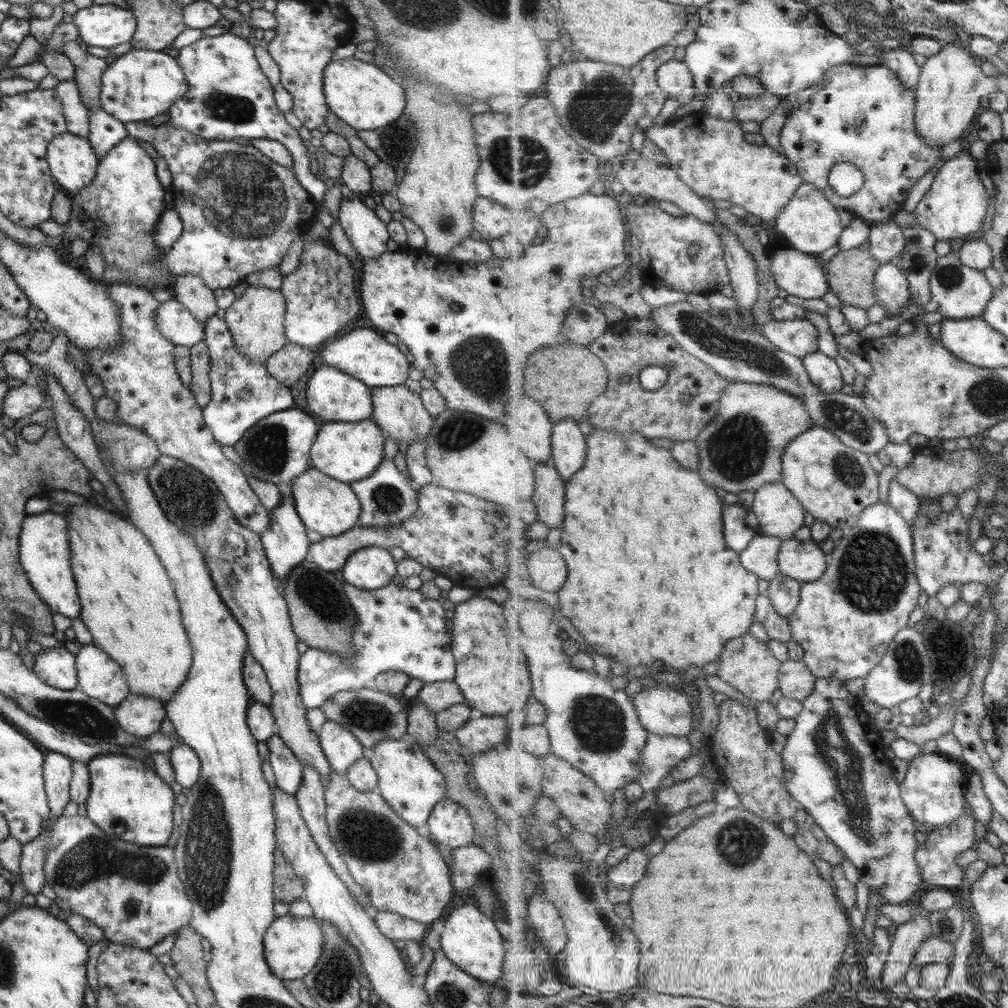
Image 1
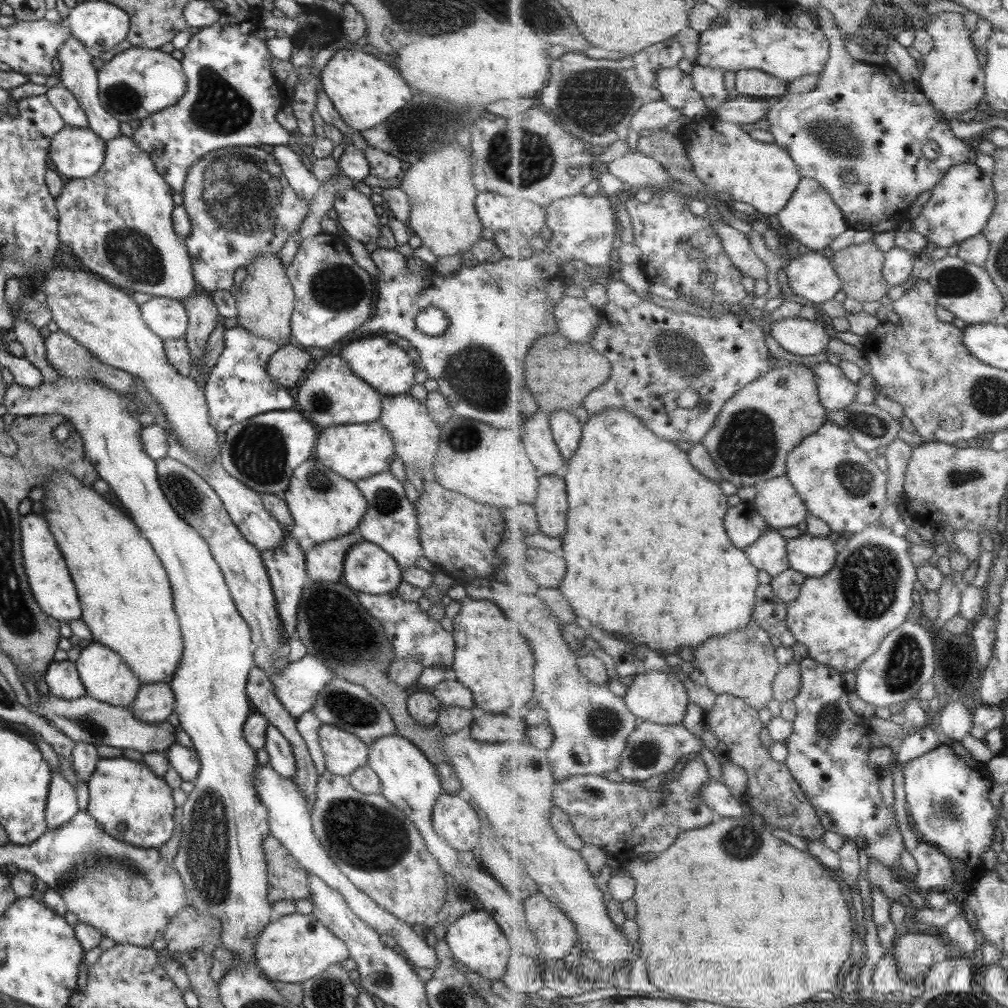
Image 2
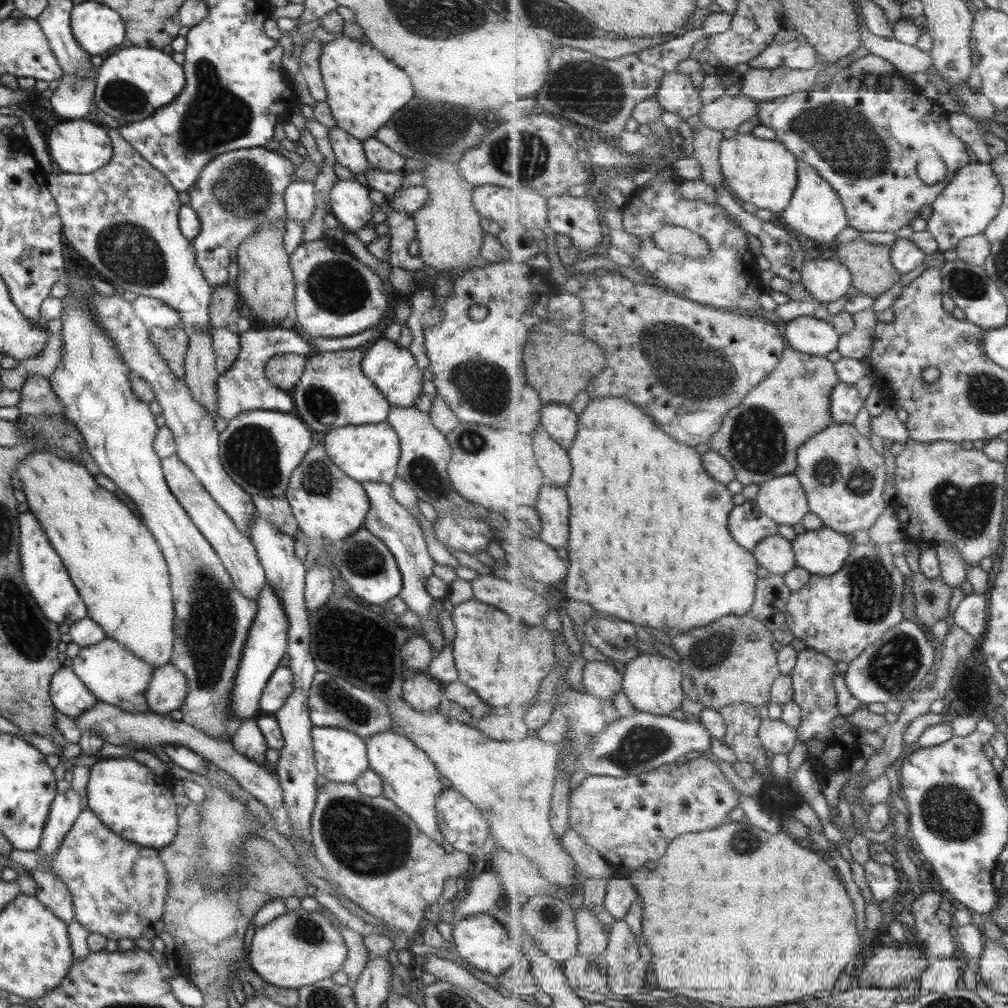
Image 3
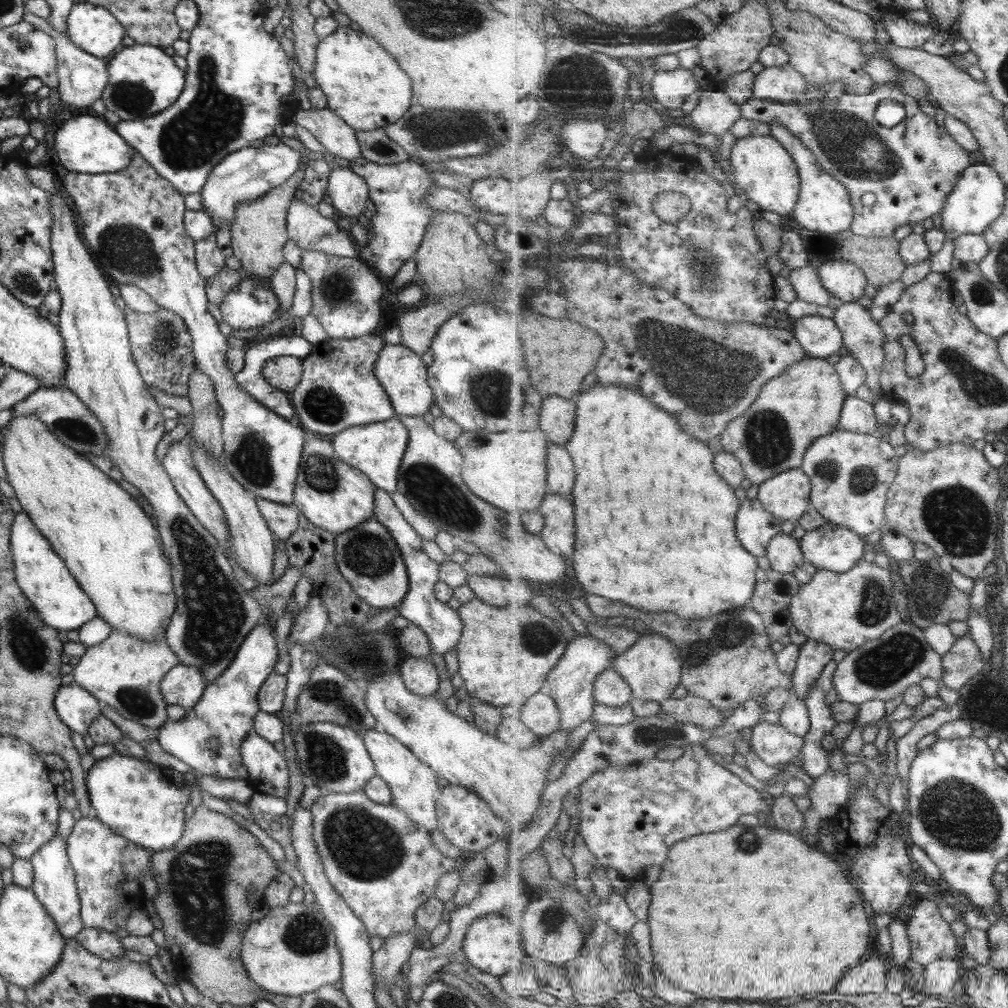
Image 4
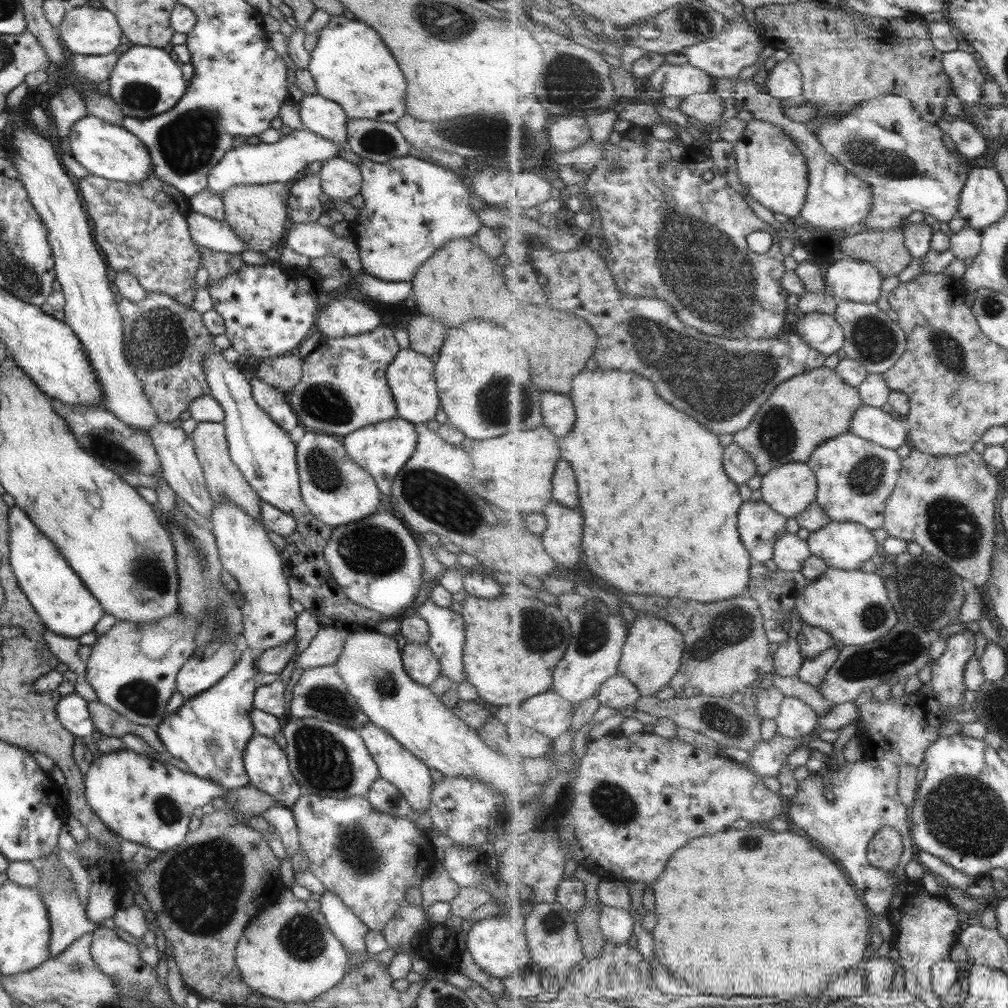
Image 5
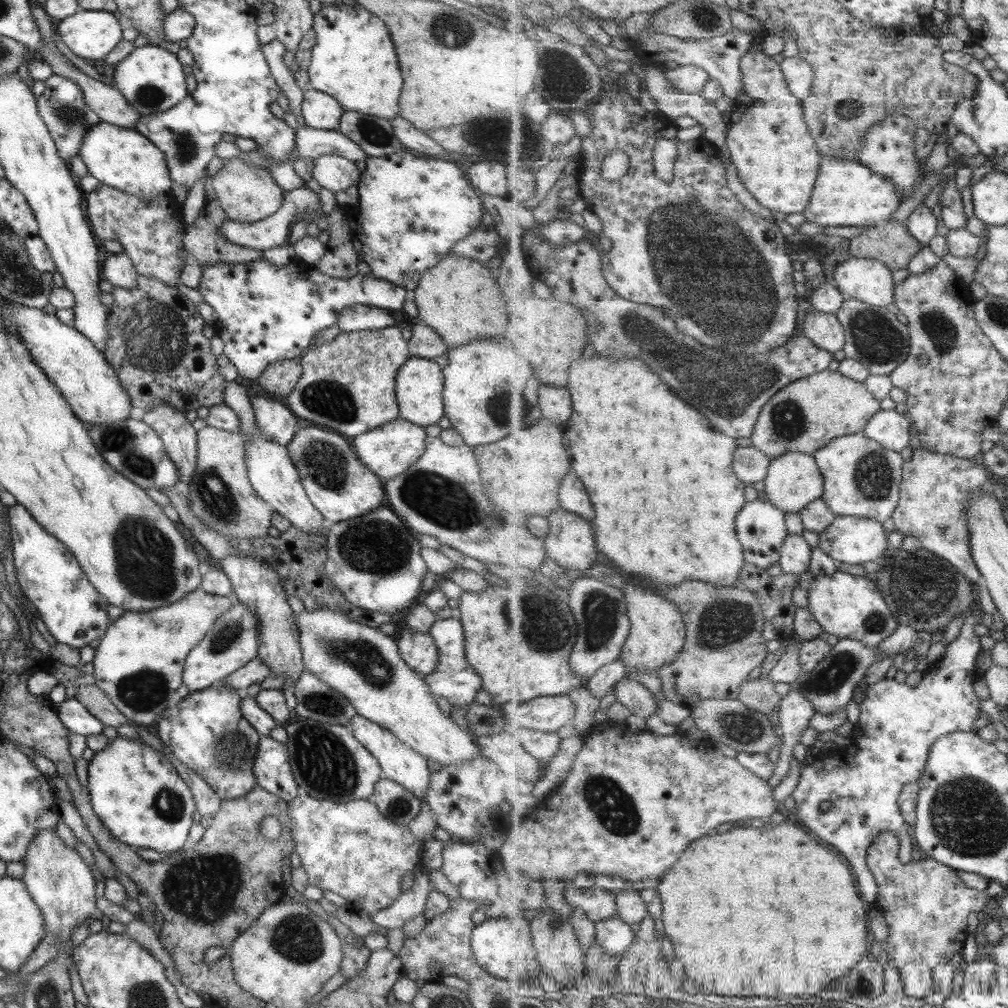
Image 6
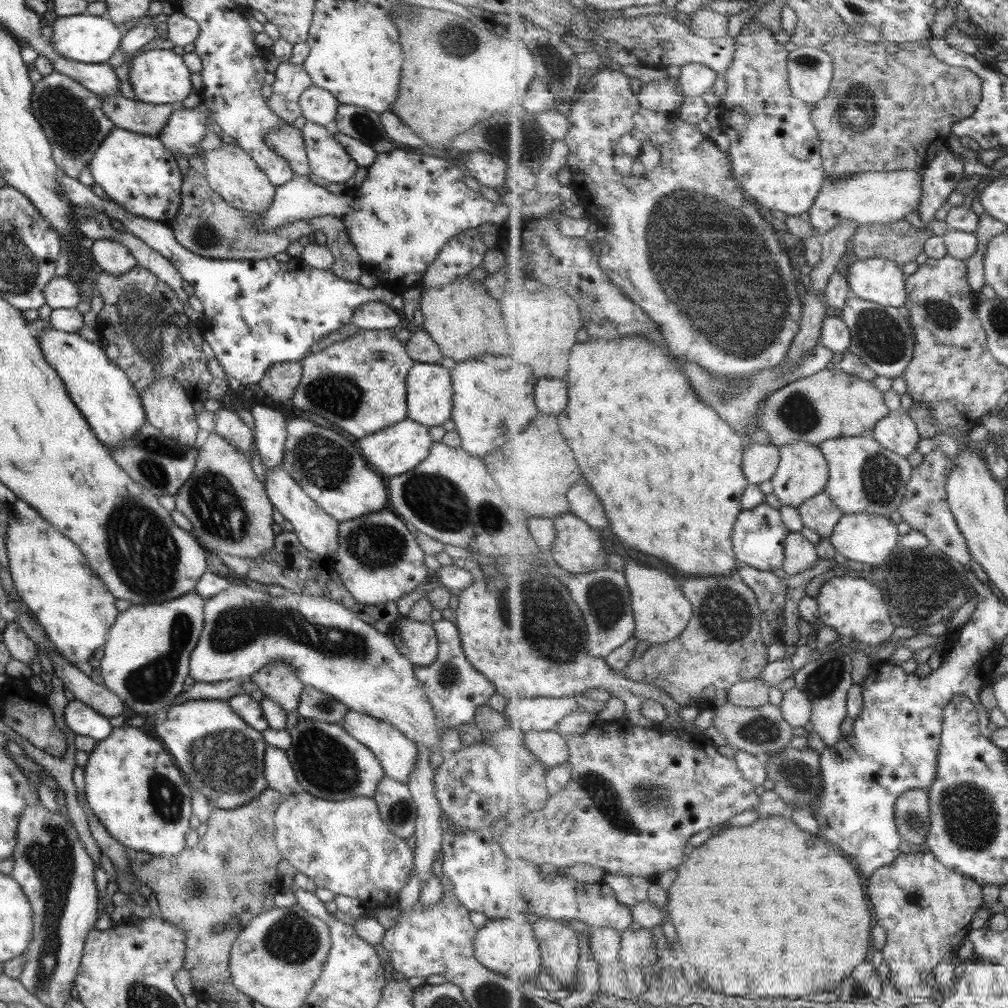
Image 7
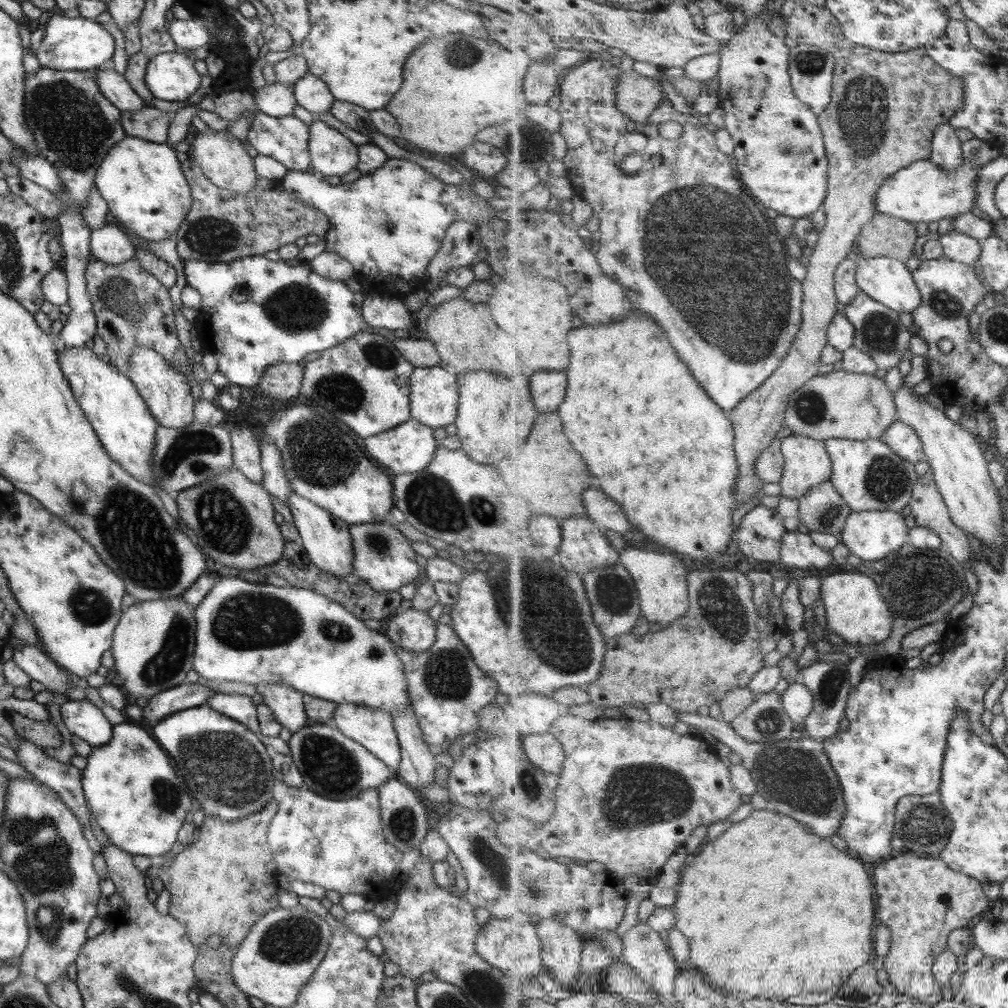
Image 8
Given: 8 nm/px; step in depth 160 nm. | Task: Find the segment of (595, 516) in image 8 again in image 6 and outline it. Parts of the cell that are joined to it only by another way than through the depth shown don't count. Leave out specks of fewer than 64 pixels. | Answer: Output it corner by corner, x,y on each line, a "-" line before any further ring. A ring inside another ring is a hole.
573,472
565,478
565,484
561,486
561,506
569,508
569,512
576,512
590,522
595,518
593,502
587,494
587,488

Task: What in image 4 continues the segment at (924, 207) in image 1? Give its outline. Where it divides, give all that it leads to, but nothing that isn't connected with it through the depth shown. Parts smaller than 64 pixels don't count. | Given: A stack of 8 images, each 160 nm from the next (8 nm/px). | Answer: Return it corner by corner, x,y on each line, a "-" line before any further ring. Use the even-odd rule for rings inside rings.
985,162
974,164
965,169
955,190
947,199
945,208
940,212
942,232
947,238
957,239
965,234
983,234
1000,218
1006,207
1007,184
1000,173

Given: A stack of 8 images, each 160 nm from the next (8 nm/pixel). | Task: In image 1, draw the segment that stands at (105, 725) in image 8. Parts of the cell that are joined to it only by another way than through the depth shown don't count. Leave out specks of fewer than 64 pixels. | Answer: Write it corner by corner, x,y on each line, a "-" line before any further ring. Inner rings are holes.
63,644
43,648
42,651
34,654
30,669
39,680
53,688
59,690
77,688
74,656

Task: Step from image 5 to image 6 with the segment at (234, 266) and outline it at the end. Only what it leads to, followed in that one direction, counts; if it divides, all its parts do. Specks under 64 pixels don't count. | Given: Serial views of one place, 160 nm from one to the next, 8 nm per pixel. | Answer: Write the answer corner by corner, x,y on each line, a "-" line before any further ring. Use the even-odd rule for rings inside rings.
207,198
197,219
183,228
184,250
197,260
200,267
216,262
248,263
261,258
261,250
231,244
218,234
218,226
225,219
218,201

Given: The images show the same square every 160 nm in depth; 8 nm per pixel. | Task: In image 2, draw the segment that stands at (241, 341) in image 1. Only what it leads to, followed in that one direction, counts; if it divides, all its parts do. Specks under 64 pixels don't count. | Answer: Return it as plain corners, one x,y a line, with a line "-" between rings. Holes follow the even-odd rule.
260,254
251,264
245,266
243,282
238,285
235,295
237,309
237,327
245,329
247,333
259,339
269,339
277,345
291,343
290,339
290,314
293,310
293,291
276,254

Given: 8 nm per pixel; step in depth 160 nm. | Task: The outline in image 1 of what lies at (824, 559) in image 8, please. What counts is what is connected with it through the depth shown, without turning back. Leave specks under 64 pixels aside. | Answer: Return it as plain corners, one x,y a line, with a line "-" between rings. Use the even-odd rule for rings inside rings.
765,534
757,535
751,544
740,553
741,564
749,572
754,572
760,578
771,581
779,574
779,553
783,538

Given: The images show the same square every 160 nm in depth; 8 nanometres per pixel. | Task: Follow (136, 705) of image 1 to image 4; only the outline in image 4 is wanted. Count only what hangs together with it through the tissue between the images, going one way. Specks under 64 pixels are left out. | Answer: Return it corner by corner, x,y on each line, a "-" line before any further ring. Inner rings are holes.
174,664
159,681
159,692
164,703
177,704
189,710
199,700
206,682
196,668

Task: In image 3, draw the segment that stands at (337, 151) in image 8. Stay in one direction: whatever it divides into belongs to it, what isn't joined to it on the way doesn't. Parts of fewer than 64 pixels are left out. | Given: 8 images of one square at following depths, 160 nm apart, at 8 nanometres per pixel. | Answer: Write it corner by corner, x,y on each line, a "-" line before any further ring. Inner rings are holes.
339,179
329,190
327,210
348,233
371,225
373,203
367,197
368,192
367,187
353,179

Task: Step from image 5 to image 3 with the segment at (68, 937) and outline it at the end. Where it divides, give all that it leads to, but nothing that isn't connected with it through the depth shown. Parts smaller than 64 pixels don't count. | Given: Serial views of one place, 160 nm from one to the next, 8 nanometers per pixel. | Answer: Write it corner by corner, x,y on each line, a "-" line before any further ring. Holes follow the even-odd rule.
71,788
65,792
55,793
49,803
49,813
39,842
39,856
49,858
57,852
65,834
81,812
80,797
-
38,866
29,874
35,882
34,897
66,925
73,920
71,895
65,885
47,868

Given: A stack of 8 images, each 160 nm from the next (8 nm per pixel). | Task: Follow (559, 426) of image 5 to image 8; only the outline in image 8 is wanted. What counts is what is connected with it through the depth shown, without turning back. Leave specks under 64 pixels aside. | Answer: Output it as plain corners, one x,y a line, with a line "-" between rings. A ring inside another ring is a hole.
537,372
531,378
531,388
537,410
555,412
567,394
567,374
563,374
563,372

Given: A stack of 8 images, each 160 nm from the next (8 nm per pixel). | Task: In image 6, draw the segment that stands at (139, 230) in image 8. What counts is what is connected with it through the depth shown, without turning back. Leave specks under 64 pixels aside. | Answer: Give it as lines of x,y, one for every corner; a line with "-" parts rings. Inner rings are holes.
103,121
94,125
85,130
78,148
79,158
88,174
101,184
132,194
141,200
152,201
170,194
172,184
165,159
153,143
134,129
113,126
114,124

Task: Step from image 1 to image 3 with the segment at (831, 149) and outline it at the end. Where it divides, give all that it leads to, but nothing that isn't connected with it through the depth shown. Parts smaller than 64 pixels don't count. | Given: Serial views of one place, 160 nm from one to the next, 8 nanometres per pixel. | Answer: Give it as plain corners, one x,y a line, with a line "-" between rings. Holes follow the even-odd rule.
857,75
849,78
833,79
830,83
825,86
816,87
809,92
796,92
789,96
780,96
779,98
773,99
772,101
761,102
758,106
758,118
759,122
769,128
772,128
778,136
778,141
798,158
811,166
814,166
821,176
824,177
827,182
832,184
832,187
836,189
837,194
840,196
841,202
844,204
845,210
848,215
849,226
855,228
859,232
899,232
903,226
909,226
915,218
919,216
921,208
932,204
938,199
938,196
945,190
946,185
949,184
950,180
957,174
957,171
964,166
967,166
971,162
969,158
969,152
967,152
967,145
964,141
952,131
952,126
949,122
950,112
943,108
940,100
933,100
923,96
923,94
917,94
913,92
913,108
911,108
911,98
909,98
909,92
899,92
895,94
891,88
883,88
879,90
879,82
877,82
877,75
869,76
-
935,144
935,148
939,149
939,154
943,156
943,160
947,163
947,178
943,182
938,182
935,185
927,184
921,180
917,170
917,164
919,164
919,156
921,156
921,148
925,146
931,146

